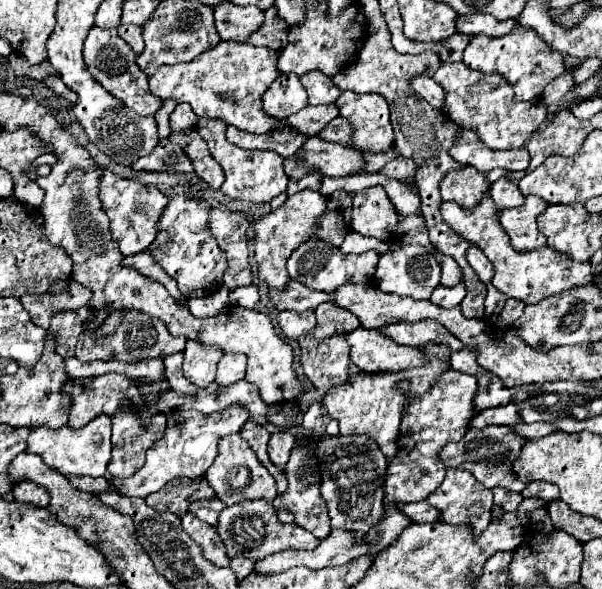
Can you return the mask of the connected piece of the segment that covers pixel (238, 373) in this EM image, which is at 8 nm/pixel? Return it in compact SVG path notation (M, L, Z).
M223 355L219 365L217 365L217 385L229 385L245 379L245 367L247 367L247 357L245 355Z

